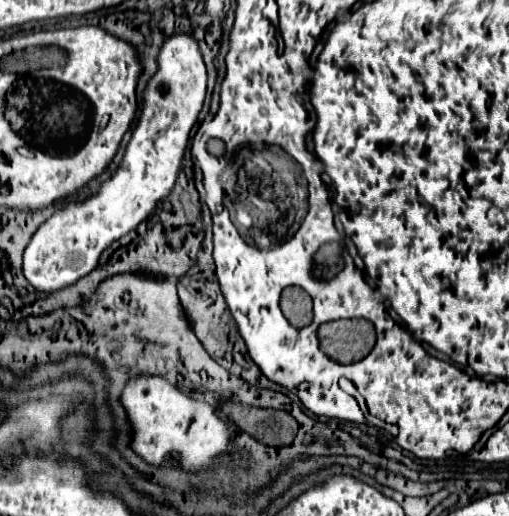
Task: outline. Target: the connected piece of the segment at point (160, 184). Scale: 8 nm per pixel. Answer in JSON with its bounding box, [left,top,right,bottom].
[23,32,207,292]

